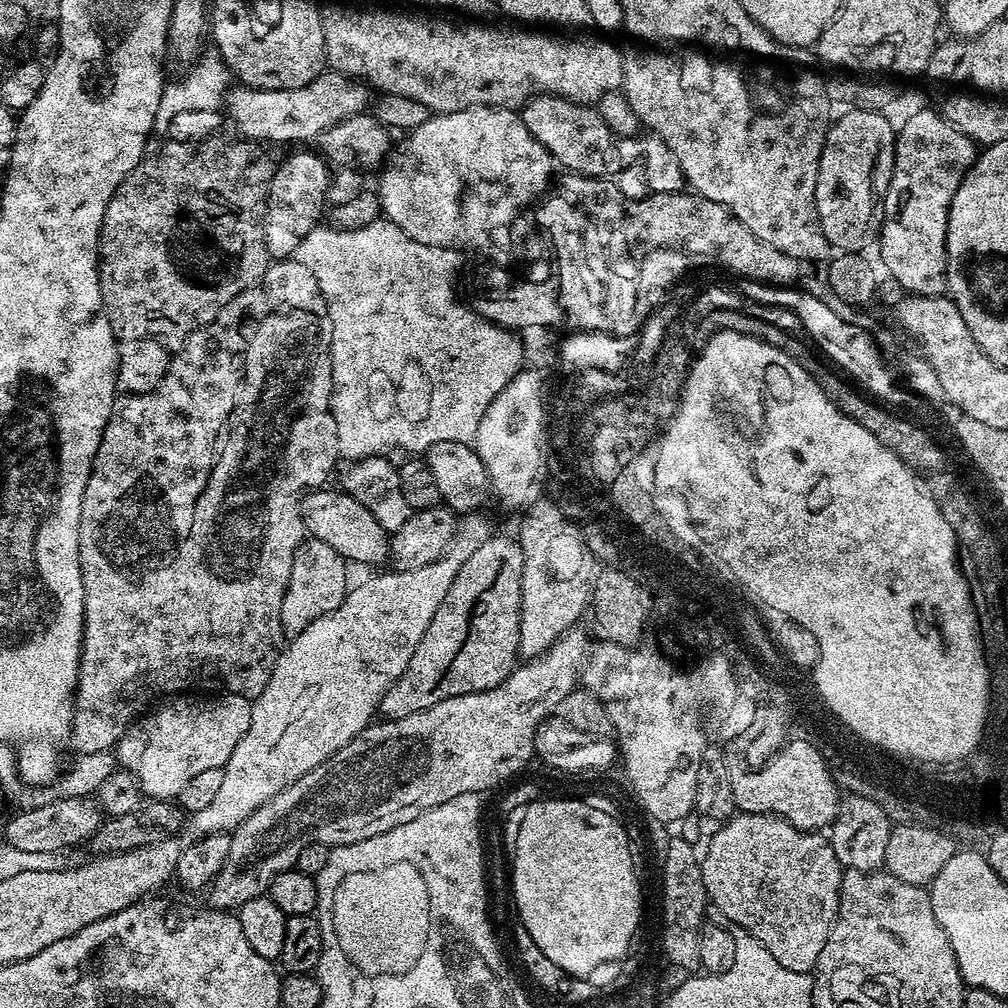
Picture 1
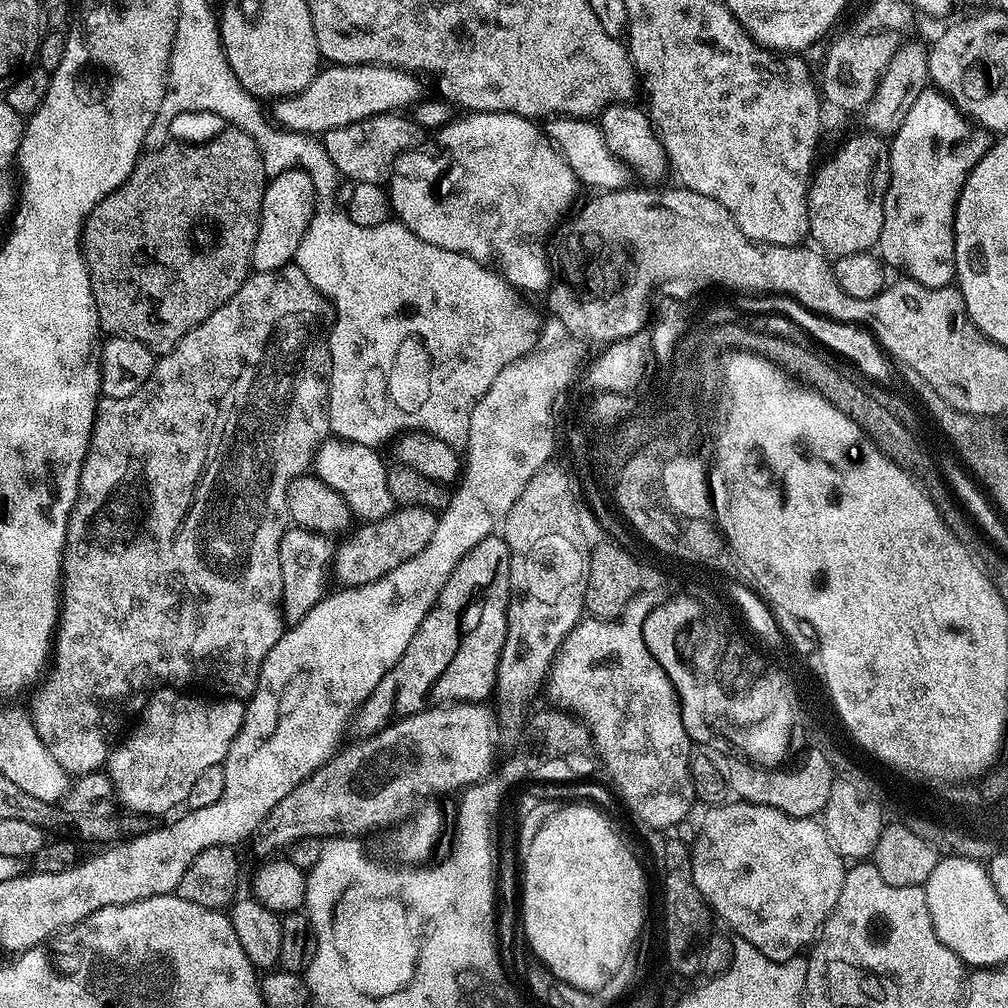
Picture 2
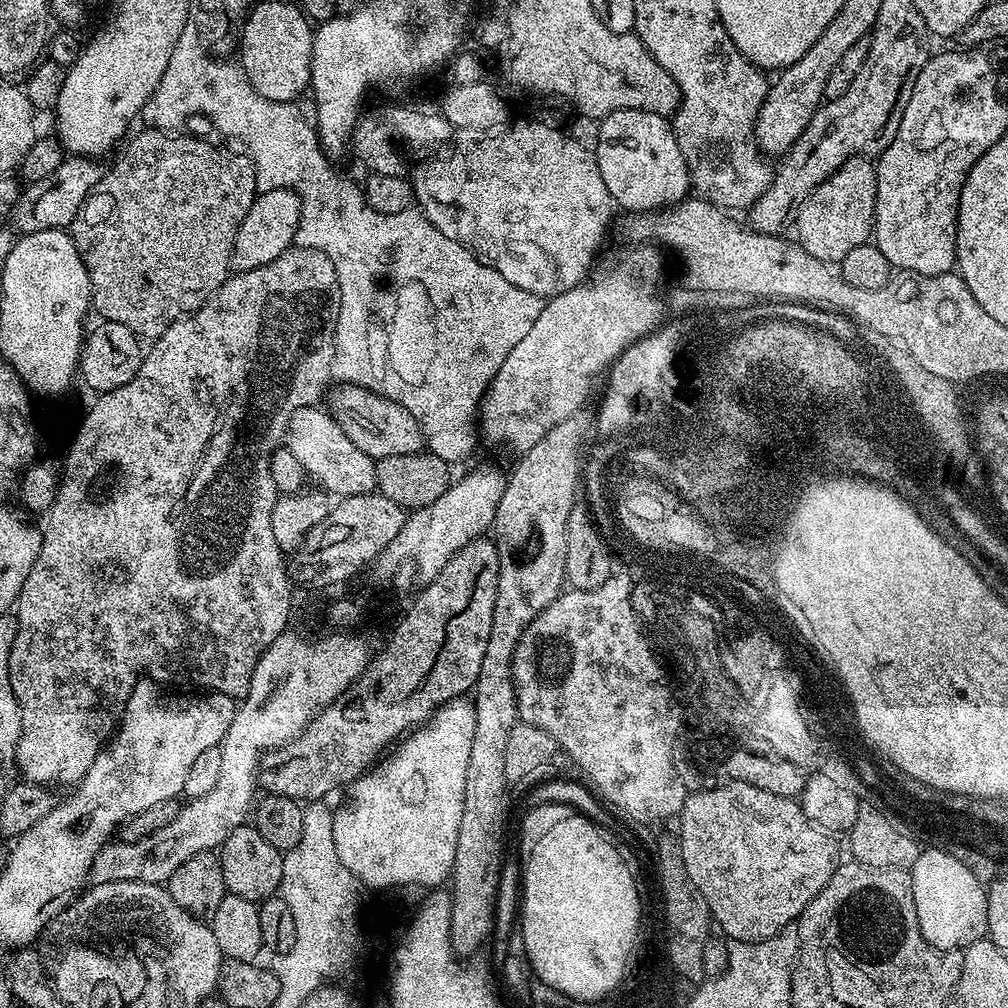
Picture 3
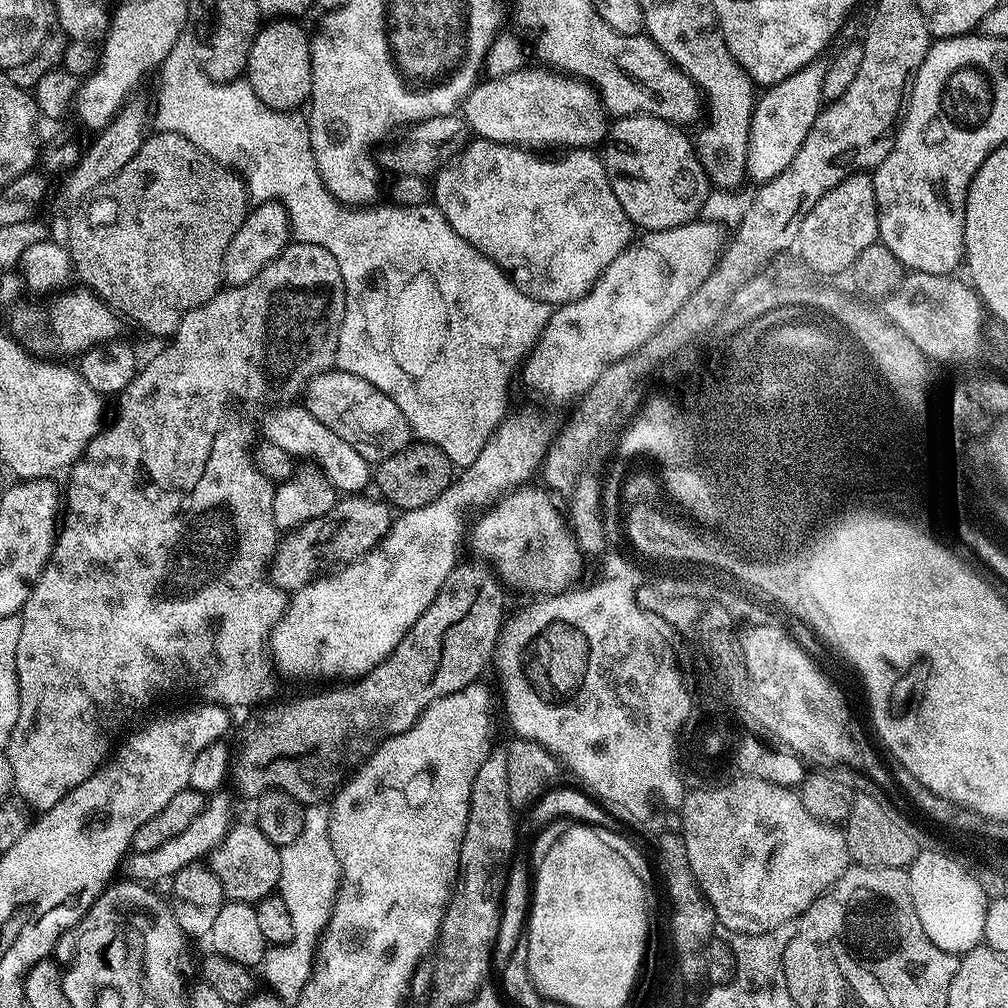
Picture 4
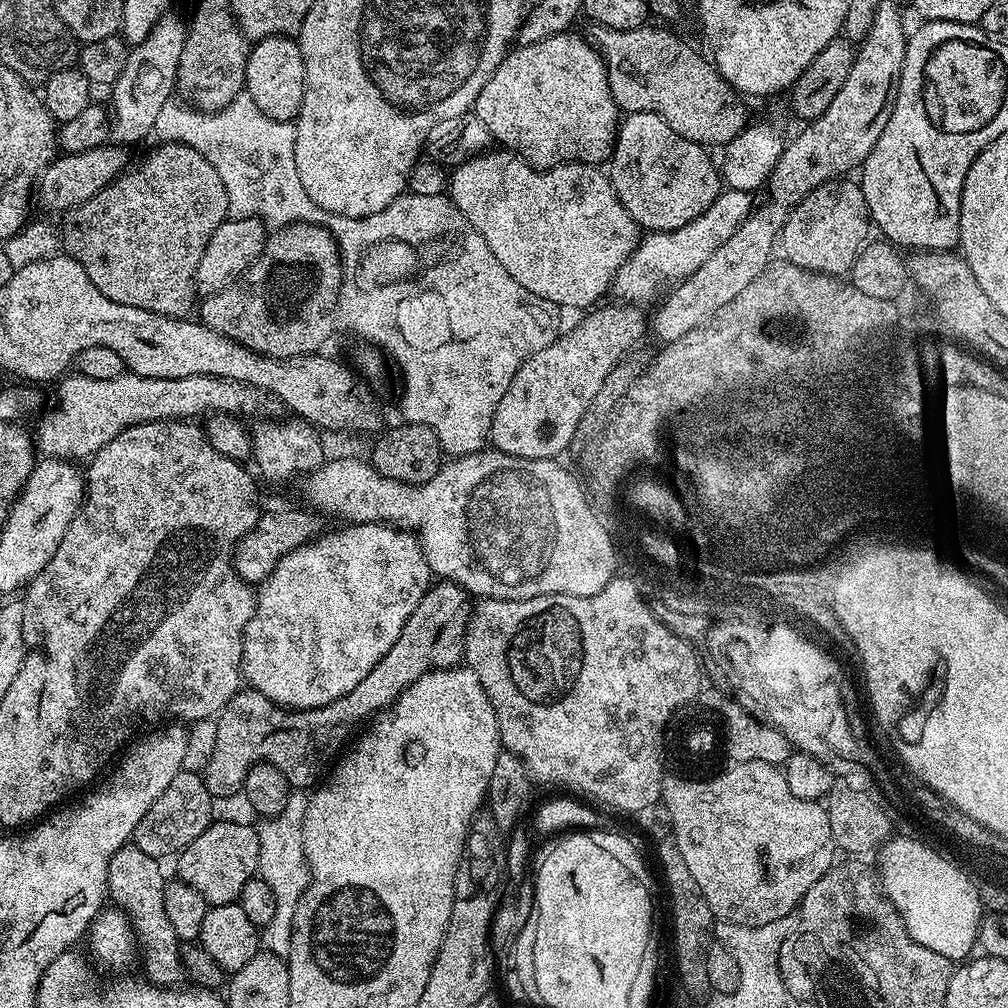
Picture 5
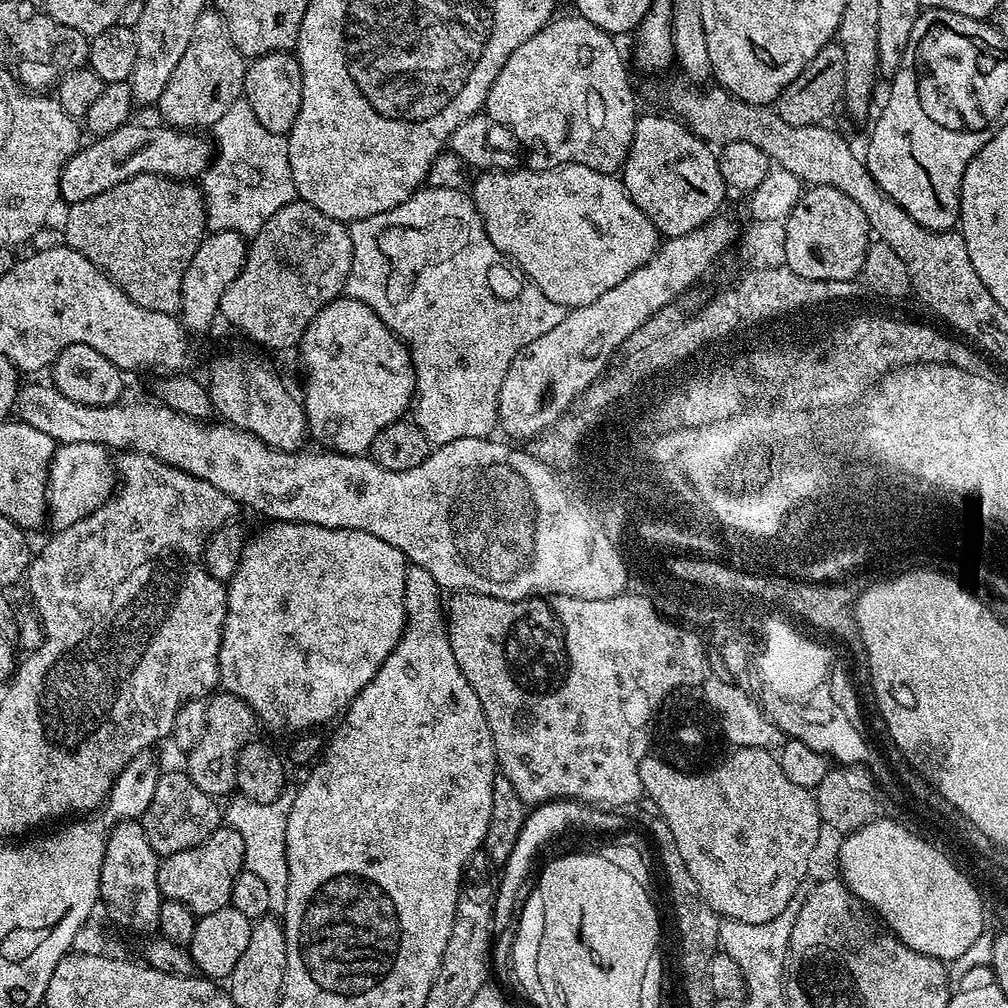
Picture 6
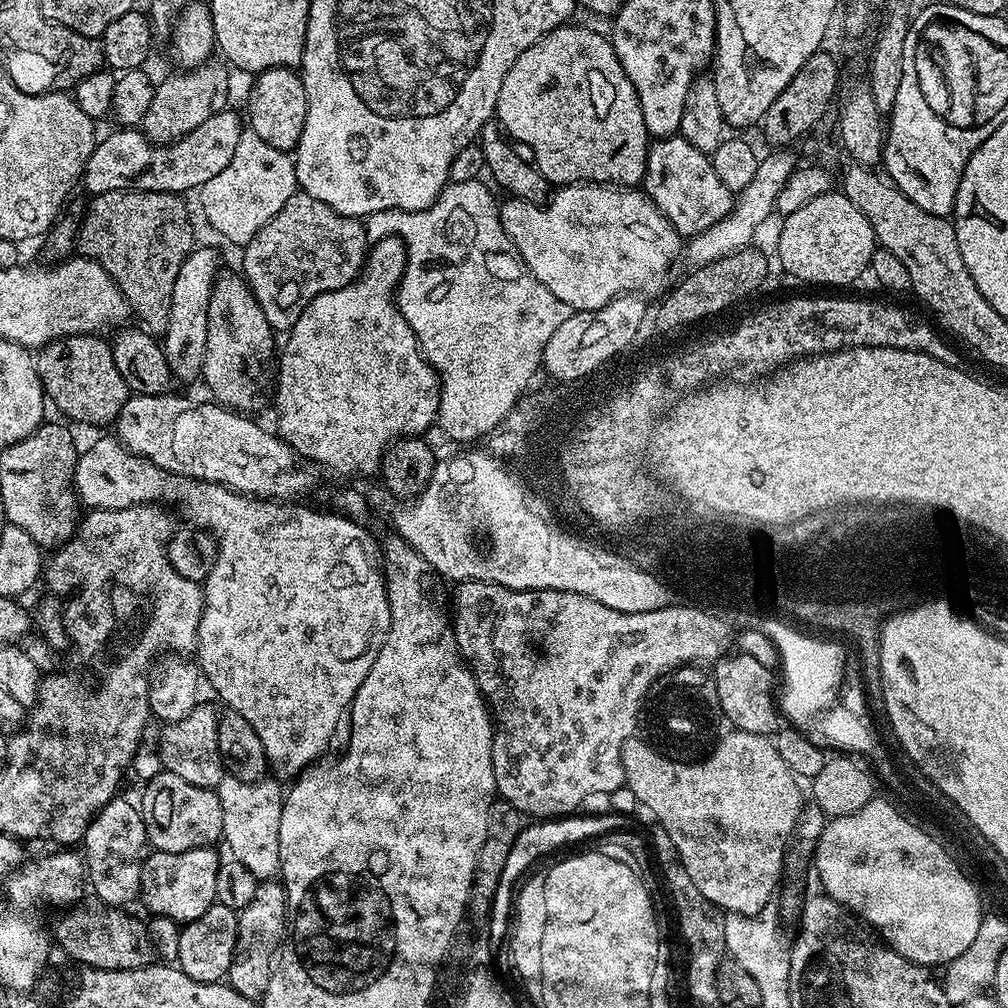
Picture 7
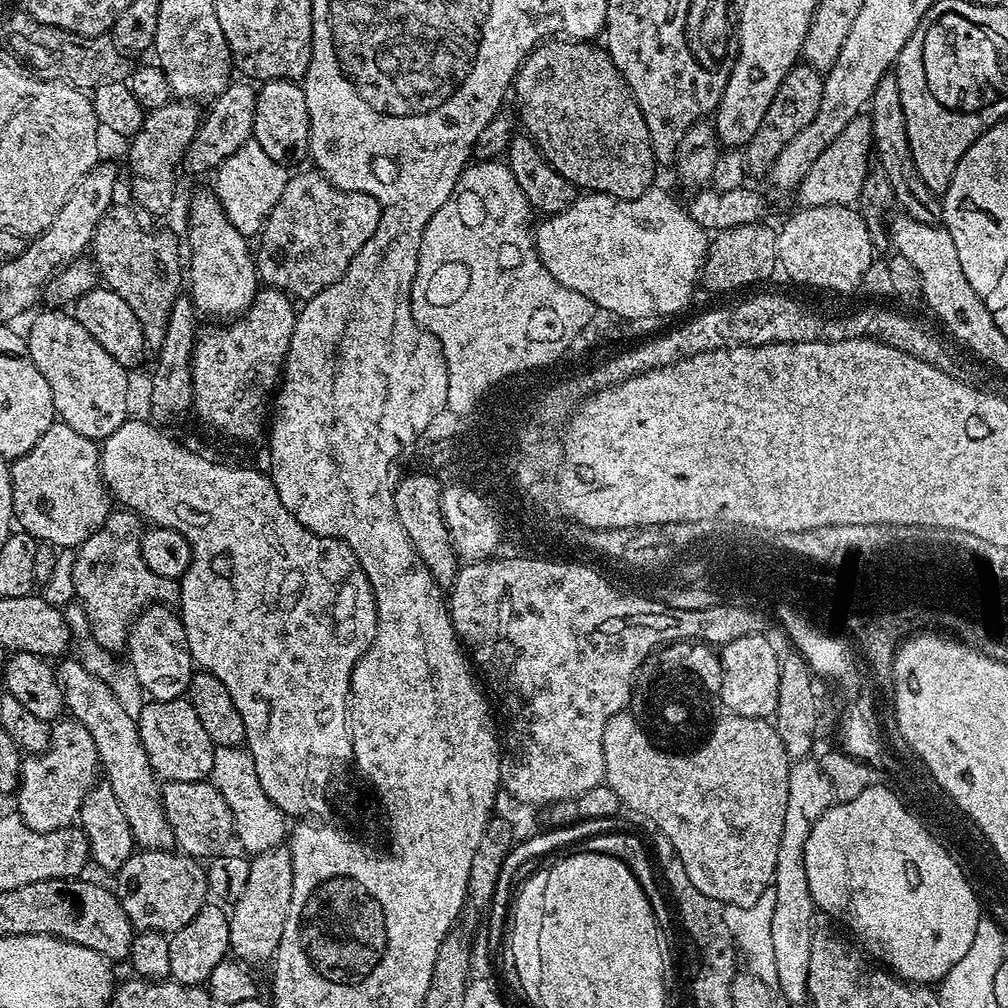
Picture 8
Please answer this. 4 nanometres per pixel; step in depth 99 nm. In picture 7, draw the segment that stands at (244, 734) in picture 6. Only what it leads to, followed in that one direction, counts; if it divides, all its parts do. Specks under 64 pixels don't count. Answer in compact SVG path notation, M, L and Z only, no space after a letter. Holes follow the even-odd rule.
M207 702L197 704L186 718L163 725L160 736L160 760L163 770L178 774L193 786L215 789L226 775L224 760L218 750L218 722L220 716Z

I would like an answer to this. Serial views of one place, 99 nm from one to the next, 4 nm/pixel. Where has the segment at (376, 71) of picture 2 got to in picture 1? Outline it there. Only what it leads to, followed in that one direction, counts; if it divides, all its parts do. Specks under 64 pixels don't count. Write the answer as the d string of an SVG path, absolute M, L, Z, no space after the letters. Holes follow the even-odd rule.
M325 70L320 73L318 78L314 80L314 82L307 83L306 86L295 87L294 90L276 90L276 91L262 91L260 89L250 88L248 85L235 85L231 87L228 91L228 95L224 98L224 103L222 105L223 111L228 111L228 114L231 120L234 122L235 126L238 128L239 132L243 135L241 136L243 139L252 141L252 142L302 142L304 140L312 141L317 139L322 132L322 130L329 129L330 126L337 125L338 122L344 121L348 117L354 117L361 115L367 111L367 108L370 104L370 96L368 100L368 92L370 93L369 87L362 83L361 81L353 80L352 77L348 77L346 75L342 75L340 72L334 72L331 70Z

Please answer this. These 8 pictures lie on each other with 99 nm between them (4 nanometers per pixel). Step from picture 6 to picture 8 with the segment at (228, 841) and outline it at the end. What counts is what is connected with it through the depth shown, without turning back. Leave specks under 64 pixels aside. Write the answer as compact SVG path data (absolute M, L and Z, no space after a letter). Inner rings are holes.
M176 850L133 851L131 858L120 867L118 879L114 884L116 897L136 932L171 934L182 930L204 908L210 896L205 865Z

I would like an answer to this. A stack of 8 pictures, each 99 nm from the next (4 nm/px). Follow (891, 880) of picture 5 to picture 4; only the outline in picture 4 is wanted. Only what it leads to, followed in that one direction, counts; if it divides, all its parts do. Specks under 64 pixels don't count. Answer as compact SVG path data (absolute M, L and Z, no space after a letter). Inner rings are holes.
M923 850L917 851L906 871L908 893L914 902L918 922L922 922L922 930L926 930L926 938L930 938L934 946L953 954L981 947L990 899L972 873L942 853Z

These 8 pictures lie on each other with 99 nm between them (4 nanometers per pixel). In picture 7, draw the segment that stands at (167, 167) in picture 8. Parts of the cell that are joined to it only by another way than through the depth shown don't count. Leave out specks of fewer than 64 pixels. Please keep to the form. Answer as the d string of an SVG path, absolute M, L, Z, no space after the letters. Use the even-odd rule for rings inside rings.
M209 62L197 68L176 70L173 76L155 85L156 93L150 98L150 110L146 110L146 118L142 131L153 144L172 144L180 140L190 130L198 130L206 118L225 111L228 104L228 72L223 63Z

